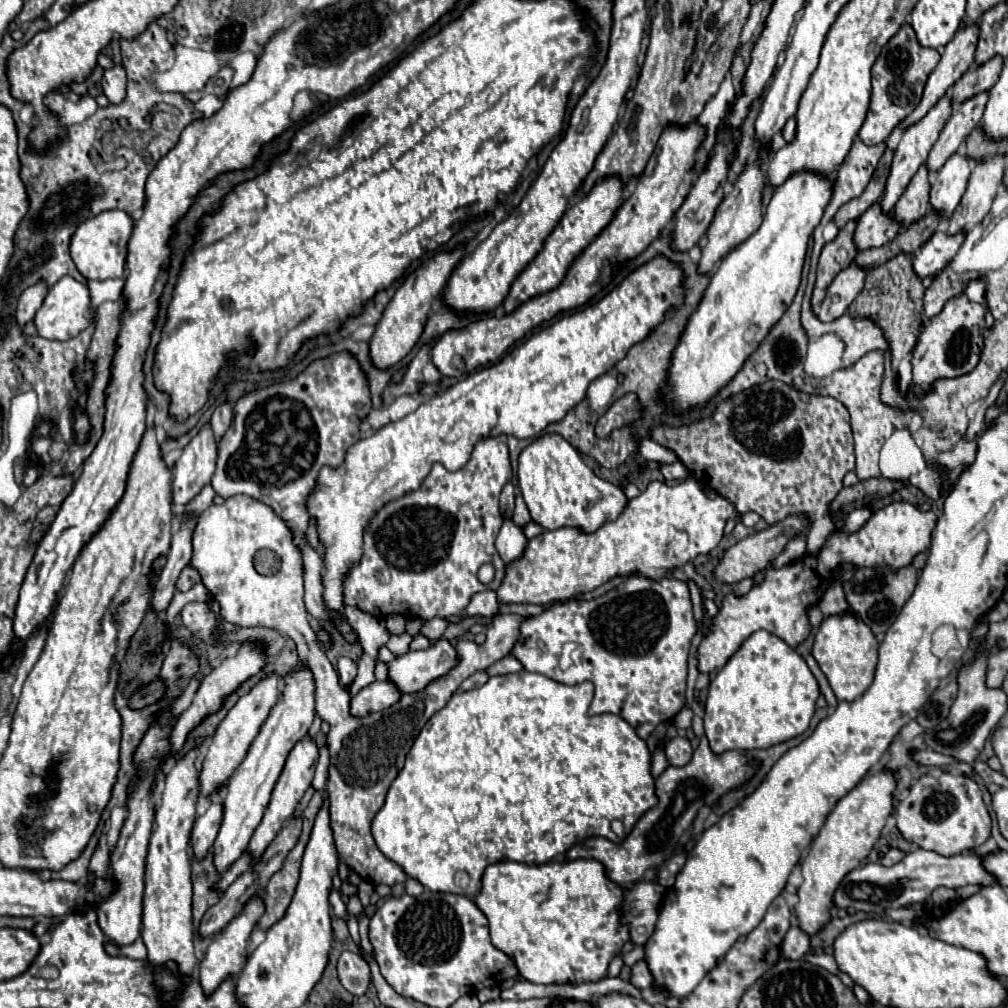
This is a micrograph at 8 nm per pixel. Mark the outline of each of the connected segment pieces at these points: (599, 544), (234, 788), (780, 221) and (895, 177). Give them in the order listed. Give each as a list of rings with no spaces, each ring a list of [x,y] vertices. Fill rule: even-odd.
[[[689,476],[675,486],[651,482],[641,496],[629,502],[617,520],[603,524],[591,534],[579,532],[579,528],[559,528],[555,532],[543,532],[531,538],[523,554],[505,566],[505,578],[497,590],[499,604],[549,604],[555,600],[567,600],[575,594],[591,592],[619,574],[631,572],[639,572],[653,580],[669,576],[671,568],[681,568],[695,556],[709,554],[721,542],[725,522],[731,520],[731,516],[735,516],[735,506],[723,496],[717,496],[715,500],[707,498],[695,476]]]
[[[293,670],[285,678],[285,688],[281,692],[279,702],[273,706],[269,718],[261,726],[257,738],[253,740],[247,758],[235,770],[227,784],[227,796],[223,800],[223,822],[217,834],[215,846],[221,848],[221,854],[215,854],[215,868],[225,872],[247,848],[255,828],[259,826],[263,812],[269,804],[271,790],[285,766],[285,760],[291,748],[307,738],[307,730],[315,718],[315,682],[309,670]]]
[[[803,170],[803,172],[791,174],[781,186],[773,188],[769,204],[765,206],[763,224],[743,244],[733,248],[723,260],[723,264],[715,270],[699,308],[689,318],[689,324],[681,336],[681,342],[673,352],[667,386],[663,390],[667,404],[673,412],[683,412],[687,408],[701,406],[711,396],[715,396],[741,370],[747,356],[759,346],[759,342],[765,338],[771,326],[779,322],[779,318],[783,316],[787,306],[793,302],[795,292],[799,288],[801,270],[803,270],[803,262],[807,254],[807,242],[809,242],[813,228],[819,224],[825,206],[831,200],[833,186],[835,182],[829,176]],[[751,326],[757,326],[757,340],[745,340],[745,334]]]
[[[945,94],[917,124],[911,124],[911,126],[905,130],[905,134],[903,134],[903,138],[901,138],[897,150],[895,150],[891,174],[889,174],[887,188],[885,188],[885,196],[881,198],[883,212],[891,212],[891,210],[893,210],[893,206],[897,204],[897,200],[899,200],[899,196],[903,194],[905,186],[911,182],[911,178],[913,178],[913,174],[917,172],[917,168],[919,168],[921,164],[925,164],[929,150],[931,150],[933,144],[937,142],[939,132],[941,132],[941,128],[945,126],[945,122],[951,118],[951,114],[953,114],[953,100],[951,100],[949,94]]]

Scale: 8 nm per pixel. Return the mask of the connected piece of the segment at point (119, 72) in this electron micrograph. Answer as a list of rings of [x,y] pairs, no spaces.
[[[115,64],[111,70],[105,70],[103,74],[103,94],[109,98],[111,104],[119,104],[127,96],[127,76],[125,68]]]

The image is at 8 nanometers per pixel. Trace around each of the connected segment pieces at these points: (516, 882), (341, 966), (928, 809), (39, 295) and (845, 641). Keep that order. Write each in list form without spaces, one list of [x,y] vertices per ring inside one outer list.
[[[557,860],[541,866],[519,862],[489,864],[481,876],[481,890],[475,894],[475,906],[487,916],[491,942],[495,948],[513,956],[519,974],[533,984],[579,984],[597,982],[605,976],[609,962],[629,940],[629,930],[619,922],[623,890],[613,884],[603,864],[597,860]]]
[[[343,952],[339,956],[337,974],[345,990],[349,990],[355,996],[361,996],[367,992],[371,982],[371,970],[369,964],[363,960],[361,954],[355,952]]]
[[[945,772],[943,782],[933,776],[923,776],[911,786],[909,796],[897,804],[897,828],[907,840],[925,850],[955,856],[979,848],[991,836],[991,816],[975,780]]]
[[[39,280],[39,284],[33,284],[31,288],[27,288],[21,296],[19,296],[19,304],[17,304],[17,322],[21,326],[25,326],[29,320],[33,320],[35,312],[41,308],[45,296],[47,296],[49,288],[47,284],[43,284],[43,280]]]
[[[845,612],[837,616],[827,616],[821,622],[811,652],[819,662],[821,670],[825,672],[835,696],[839,700],[851,702],[859,698],[873,682],[873,674],[877,666],[877,646],[879,644],[871,628],[867,628],[867,624],[863,624],[863,620],[859,620],[853,612]]]

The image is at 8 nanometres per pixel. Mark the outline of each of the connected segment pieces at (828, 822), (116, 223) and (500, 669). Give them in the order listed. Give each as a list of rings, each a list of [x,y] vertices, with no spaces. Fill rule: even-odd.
[[[881,768],[877,772],[871,772],[865,776],[851,792],[847,792],[843,798],[837,800],[835,808],[827,814],[821,832],[817,834],[813,846],[801,860],[801,872],[803,872],[803,884],[799,886],[799,904],[795,906],[795,914],[801,922],[801,928],[813,936],[817,934],[831,918],[831,896],[843,876],[857,868],[863,858],[871,852],[875,842],[879,840],[879,834],[893,812],[893,792],[897,786],[897,778],[893,770]]]
[[[107,210],[95,218],[85,220],[79,224],[75,234],[71,236],[71,258],[77,270],[87,280],[107,280],[107,278],[123,278],[125,274],[125,256],[127,256],[127,242],[131,238],[133,220],[129,214],[121,210]]]
[[[505,656],[503,660],[491,664],[491,668],[487,668],[489,676],[497,676],[497,674],[511,674],[511,672],[521,672],[523,666],[519,660],[515,660],[513,656]]]

